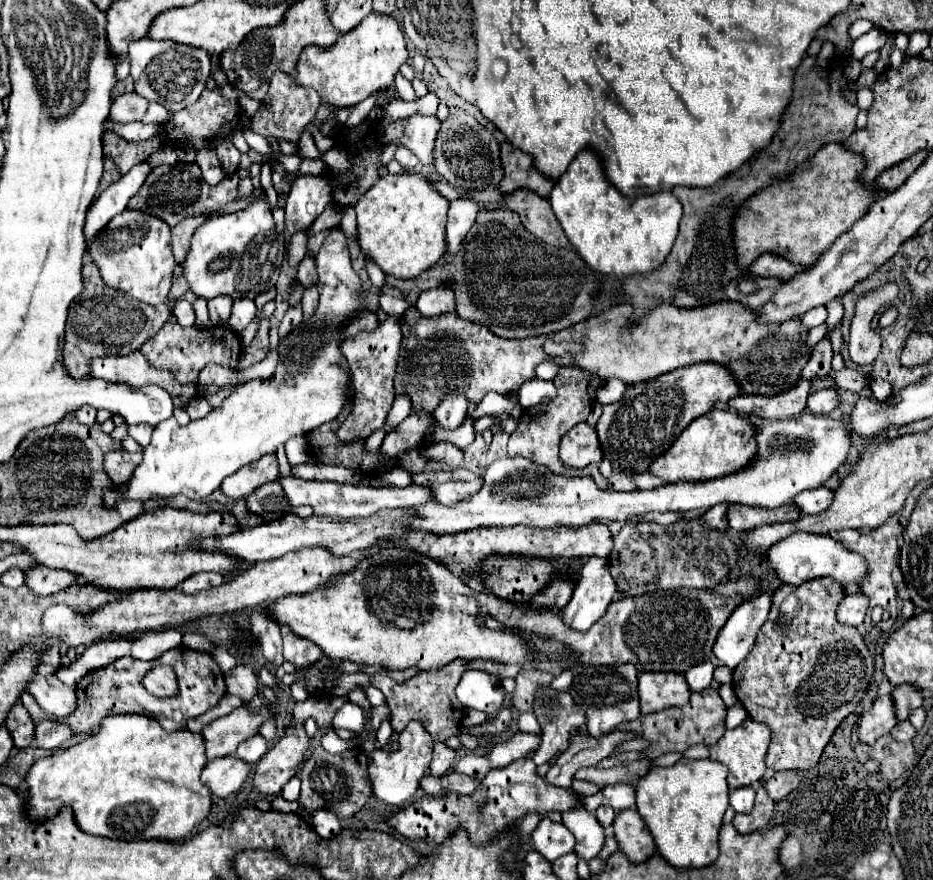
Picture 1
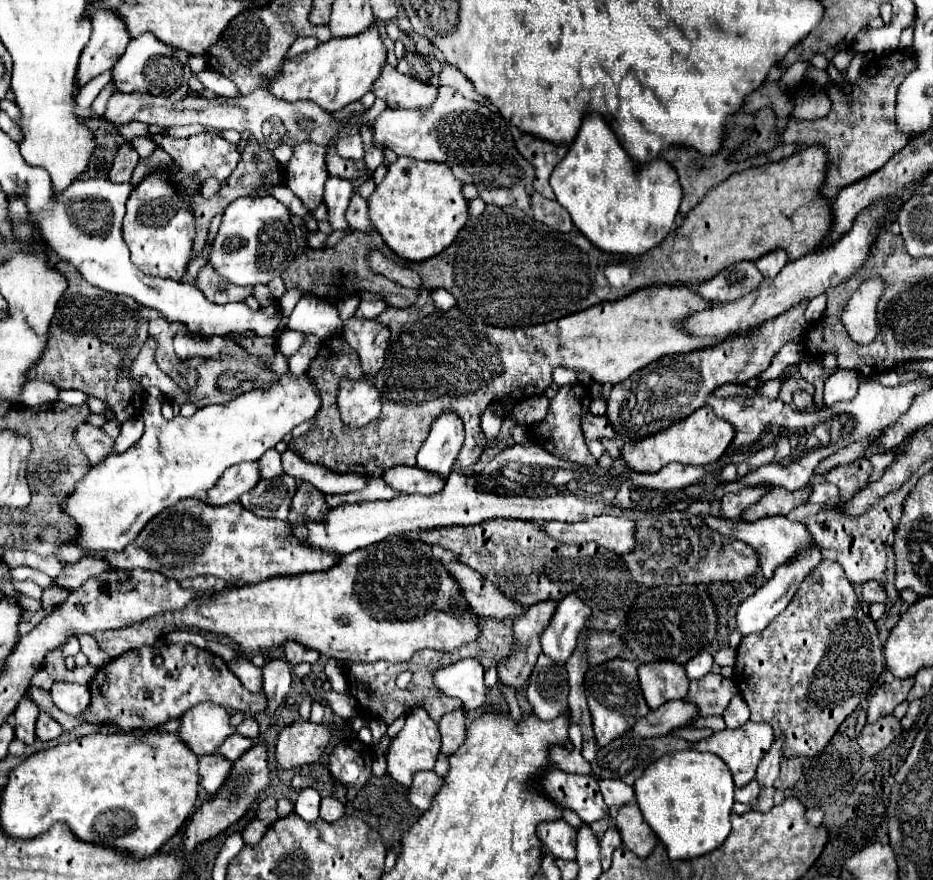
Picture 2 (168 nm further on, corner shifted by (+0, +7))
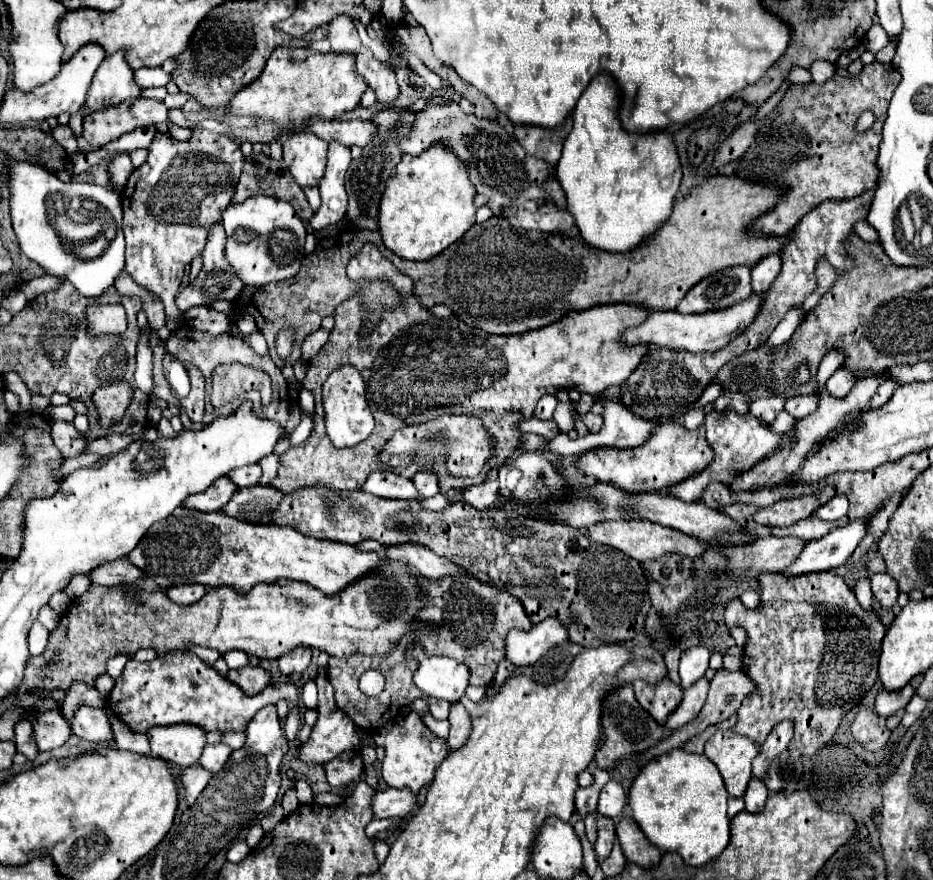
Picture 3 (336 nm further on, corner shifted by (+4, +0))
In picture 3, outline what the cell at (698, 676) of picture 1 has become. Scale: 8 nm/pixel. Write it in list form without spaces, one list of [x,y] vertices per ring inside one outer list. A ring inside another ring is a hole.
[[[703,646],[687,648],[681,654],[679,676],[681,676],[681,686],[683,688],[689,688],[691,684],[695,684],[699,678],[705,676],[705,670],[709,668],[709,656],[711,656],[711,652]]]

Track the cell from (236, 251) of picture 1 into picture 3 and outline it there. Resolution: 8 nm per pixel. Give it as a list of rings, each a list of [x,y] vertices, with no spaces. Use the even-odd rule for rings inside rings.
[[[251,196],[245,202],[239,204],[231,204],[225,212],[223,212],[223,228],[227,232],[227,248],[225,248],[225,256],[231,262],[231,266],[235,268],[237,276],[247,284],[247,286],[265,286],[269,282],[281,282],[287,278],[297,276],[305,250],[305,224],[301,222],[301,218],[295,214],[293,206],[289,202],[277,200],[273,196]]]

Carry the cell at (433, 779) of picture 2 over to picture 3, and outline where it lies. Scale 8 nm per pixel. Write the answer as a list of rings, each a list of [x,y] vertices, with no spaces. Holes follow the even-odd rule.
[[[387,788],[381,792],[375,792],[371,798],[371,808],[375,818],[391,818],[391,816],[407,816],[417,808],[415,804],[417,796],[409,790],[397,790],[397,788]]]

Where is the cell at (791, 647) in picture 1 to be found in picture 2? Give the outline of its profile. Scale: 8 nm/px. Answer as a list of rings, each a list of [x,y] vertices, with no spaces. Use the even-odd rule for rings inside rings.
[[[823,559],[799,585],[787,609],[757,635],[743,637],[737,647],[733,681],[751,709],[753,723],[769,723],[775,739],[783,737],[783,757],[815,757],[821,753],[839,725],[875,687],[883,671],[883,651],[875,623],[863,613],[859,597],[837,561]]]

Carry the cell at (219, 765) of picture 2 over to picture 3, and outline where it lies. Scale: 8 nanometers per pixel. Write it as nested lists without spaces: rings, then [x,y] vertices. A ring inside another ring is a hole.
[[[191,766],[191,768],[185,768],[181,772],[181,786],[185,790],[187,806],[193,806],[197,796],[207,786],[209,778],[211,778],[211,772],[205,772],[205,768],[199,768],[199,766]]]

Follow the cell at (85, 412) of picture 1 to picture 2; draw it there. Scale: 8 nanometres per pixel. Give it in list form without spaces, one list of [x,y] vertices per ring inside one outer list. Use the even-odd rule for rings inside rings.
[[[27,381],[21,393],[21,403],[23,405],[53,403],[53,401],[59,401],[59,395],[61,395],[59,387],[51,387],[49,383],[43,383],[43,381]]]

